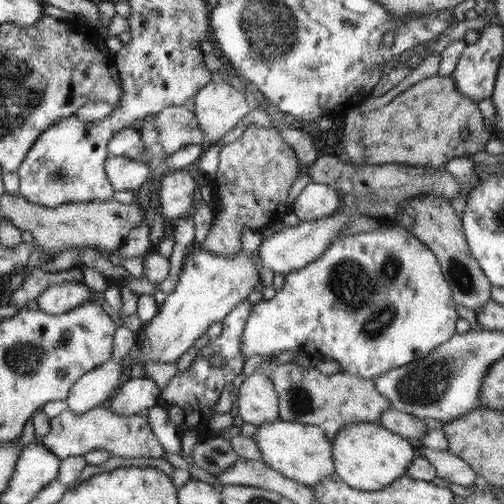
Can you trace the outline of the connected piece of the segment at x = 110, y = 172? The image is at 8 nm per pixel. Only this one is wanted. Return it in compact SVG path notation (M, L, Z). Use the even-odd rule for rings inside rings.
M112 155L108 156L108 160L104 164L104 171L116 191L133 190L137 192L146 186L152 175L146 162L142 163L135 159Z

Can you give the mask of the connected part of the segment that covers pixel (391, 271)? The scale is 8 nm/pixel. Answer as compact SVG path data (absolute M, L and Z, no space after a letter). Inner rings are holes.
M386 216L389 222L384 228L376 228L366 233L354 233L353 235L339 236L331 241L326 251L322 252L320 258L309 263L305 268L300 268L285 275L284 285L277 292L272 300L260 300L254 305L243 333L242 355L244 359L259 354L262 357L273 357L278 352L305 353L309 356L316 356L318 359L334 360L340 366L340 372L350 374L350 376L360 376L366 380L378 378L384 372L394 368L400 368L410 364L414 360L424 358L430 354L440 344L447 342L454 334L456 320L459 315L456 313L457 303L453 300L451 288L443 278L440 264L436 255L423 243L418 240L410 231L402 226L393 223L392 216Z

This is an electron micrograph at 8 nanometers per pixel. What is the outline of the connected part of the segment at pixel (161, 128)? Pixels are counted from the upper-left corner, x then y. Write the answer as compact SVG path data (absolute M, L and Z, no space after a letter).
M168 106L164 110L150 114L154 125L158 129L158 139L162 150L171 155L188 144L201 144L204 131L196 120L194 111L183 106Z

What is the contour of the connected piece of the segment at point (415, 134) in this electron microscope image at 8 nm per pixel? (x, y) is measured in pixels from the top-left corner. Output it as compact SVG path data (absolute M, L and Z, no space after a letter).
M437 74L398 94L388 106L372 112L362 112L356 108L345 114L343 136L346 154L352 163L362 165L380 165L405 163L412 166L443 168L452 158L466 158L482 152L492 132L486 130L484 117L478 109L477 102L460 94L451 76Z

